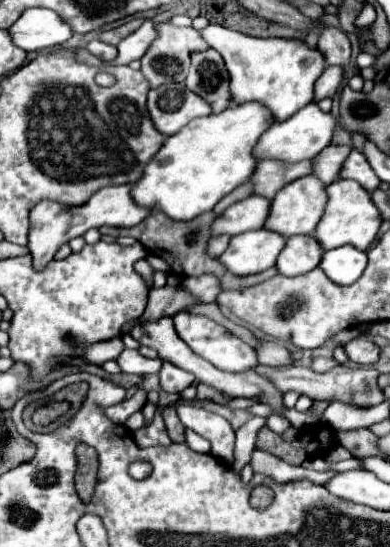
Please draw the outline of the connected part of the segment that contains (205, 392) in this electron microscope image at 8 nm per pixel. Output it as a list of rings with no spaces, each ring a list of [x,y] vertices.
[[[197,385],[197,397],[195,397],[197,403],[203,403],[203,401],[215,401],[215,403],[225,403],[229,401],[227,395],[221,395],[219,391],[213,391],[211,387],[205,387],[205,385]]]

